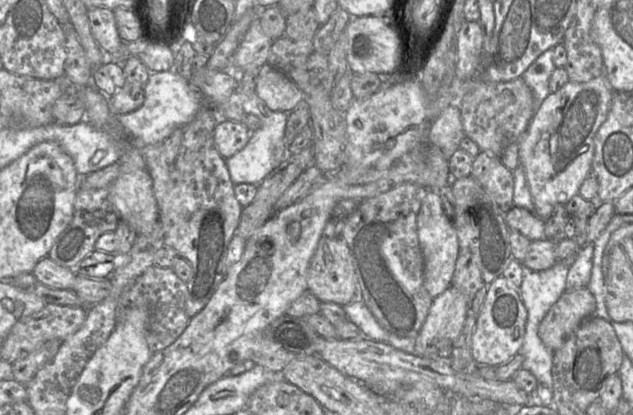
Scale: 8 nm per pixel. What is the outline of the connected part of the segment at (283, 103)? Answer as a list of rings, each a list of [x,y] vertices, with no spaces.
[[[265,63],[256,79],[255,92],[272,111],[293,111],[303,92],[284,73]]]

